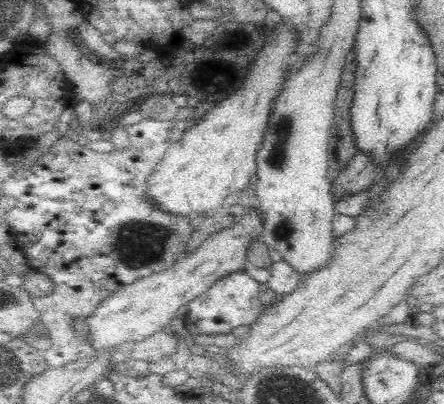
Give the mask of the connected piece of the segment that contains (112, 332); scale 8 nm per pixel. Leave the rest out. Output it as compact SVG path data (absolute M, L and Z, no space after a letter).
M250 209L230 228L224 228L209 237L197 248L181 257L170 268L146 276L132 284L118 288L104 300L90 317L85 318L88 332L85 336L96 351L123 348L160 330L167 330L173 318L182 314L190 300L204 294L212 282L245 269L248 266L248 244L262 237L262 217L258 210Z

